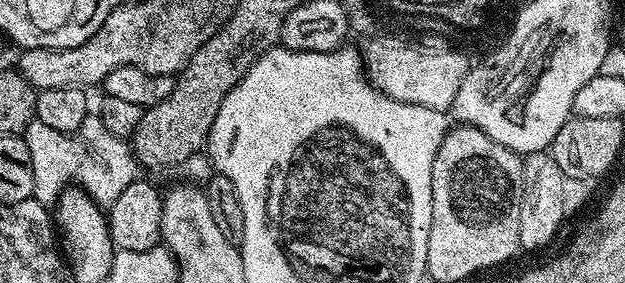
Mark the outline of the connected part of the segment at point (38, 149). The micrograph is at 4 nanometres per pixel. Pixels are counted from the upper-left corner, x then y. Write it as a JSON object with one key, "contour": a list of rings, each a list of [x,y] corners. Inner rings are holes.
{"contour":[[[99,117],[84,119],[80,128],[70,135],[58,133],[58,129],[50,129],[50,125],[35,118],[23,136],[26,149],[30,149],[30,165],[34,165],[32,194],[42,204],[55,204],[64,188],[75,184],[99,207],[107,209],[114,201],[118,201],[126,185],[141,178],[142,168],[136,162],[131,146],[125,140],[114,137],[114,133],[102,125]]]}

